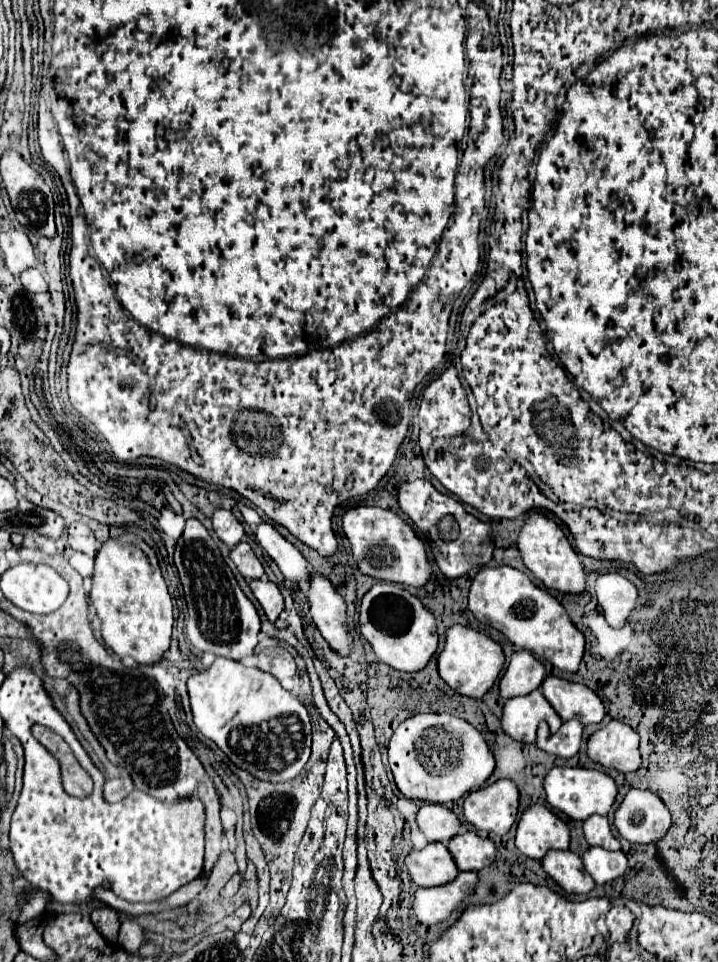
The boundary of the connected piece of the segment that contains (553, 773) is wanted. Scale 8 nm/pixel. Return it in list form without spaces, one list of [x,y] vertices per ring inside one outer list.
[[[552,767],[544,777],[544,791],[548,797],[548,803],[568,815],[570,819],[584,821],[590,815],[608,815],[614,797],[616,797],[616,783],[610,775],[596,771],[596,769],[580,769],[580,767]]]

